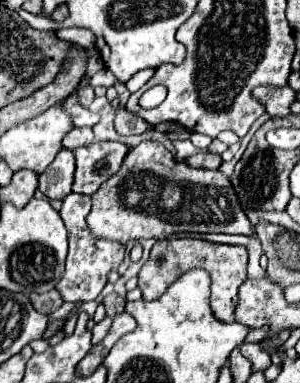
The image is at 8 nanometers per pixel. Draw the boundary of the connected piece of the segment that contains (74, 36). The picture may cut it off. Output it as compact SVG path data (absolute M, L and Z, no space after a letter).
M69 28L69 30L57 30L55 36L59 40L65 40L73 46L79 46L79 48L85 48L85 50L93 50L95 48L95 36L93 32L89 30L83 30L83 28Z

